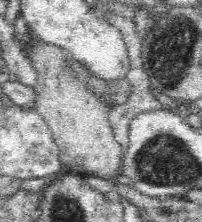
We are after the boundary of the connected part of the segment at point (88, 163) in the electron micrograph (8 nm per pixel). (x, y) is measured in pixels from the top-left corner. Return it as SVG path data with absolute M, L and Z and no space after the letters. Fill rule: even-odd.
M29 41L24 45L25 54L31 59L37 74L35 108L49 126L53 140L60 152L67 155L85 176L112 180L123 167L124 151L115 141L113 127L108 120L109 100L93 93L81 81L74 79L66 63L67 54L60 47L41 41Z

